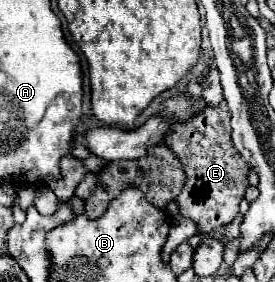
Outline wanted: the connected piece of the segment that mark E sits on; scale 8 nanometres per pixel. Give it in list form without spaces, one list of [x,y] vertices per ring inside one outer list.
[[[225,101],[219,107],[207,105],[201,113],[197,113],[191,121],[173,125],[165,137],[165,145],[181,159],[185,171],[185,183],[181,195],[177,197],[179,213],[191,221],[195,221],[201,233],[209,233],[217,227],[231,223],[239,215],[239,201],[245,195],[249,185],[247,171],[249,165],[241,159],[239,151],[233,147],[231,141],[231,127],[229,127],[229,109]]]

